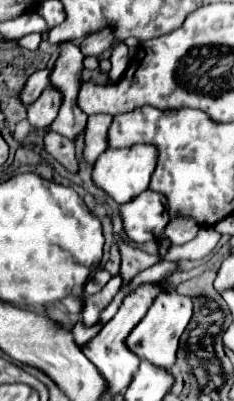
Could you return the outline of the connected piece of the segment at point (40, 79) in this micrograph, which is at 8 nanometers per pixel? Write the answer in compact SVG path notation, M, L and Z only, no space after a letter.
M45 68L45 70L37 70L37 72L33 72L33 74L27 78L23 90L19 92L19 100L21 100L25 106L33 104L33 102L39 98L39 94L49 86L49 72L51 72L51 70L47 70L47 68Z

